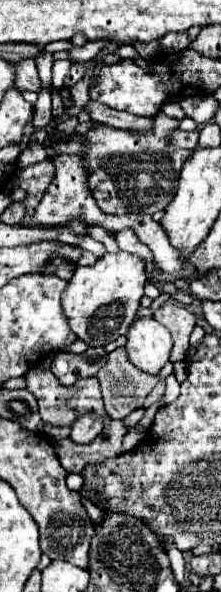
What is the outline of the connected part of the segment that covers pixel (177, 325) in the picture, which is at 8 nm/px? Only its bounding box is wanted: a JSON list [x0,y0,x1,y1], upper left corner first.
[153,302,195,362]

